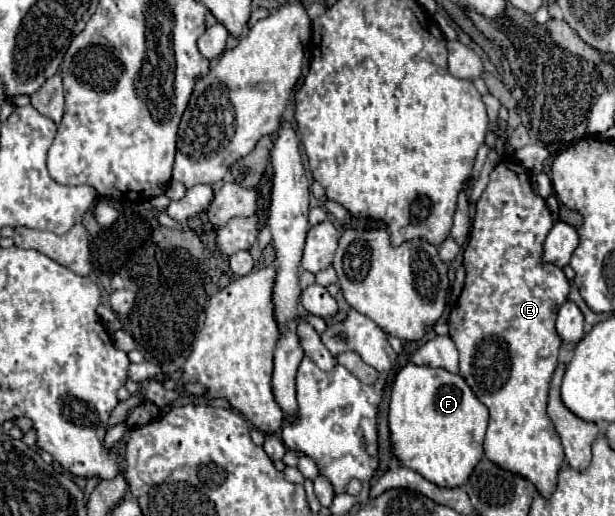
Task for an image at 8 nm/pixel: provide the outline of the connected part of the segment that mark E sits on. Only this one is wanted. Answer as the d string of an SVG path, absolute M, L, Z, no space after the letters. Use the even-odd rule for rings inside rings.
M499 162L489 174L489 184L477 202L469 242L463 250L467 278L457 306L449 316L449 336L459 350L459 374L487 406L491 416L483 442L485 456L497 466L529 478L543 496L553 492L557 470L563 464L563 446L547 416L547 392L561 348L555 316L569 294L569 280L563 270L543 260L543 242L549 228L553 228L551 212L545 200L533 190L529 172L517 162Z

